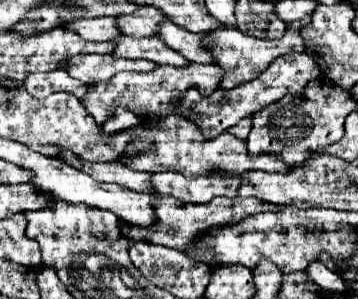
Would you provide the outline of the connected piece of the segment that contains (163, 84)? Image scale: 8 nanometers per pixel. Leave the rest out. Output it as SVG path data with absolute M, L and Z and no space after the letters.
M190 63L186 67L158 65L148 73L118 73L110 81L90 85L86 89L86 97L82 99L82 105L98 125L104 125L118 107L136 113L140 119L164 117L166 107L172 105L170 113L174 113L176 101L180 101L182 93L186 93L190 87L198 89L200 95L210 95L212 91L218 89L220 79L222 79L222 69L218 69L216 65L202 65L202 63Z

